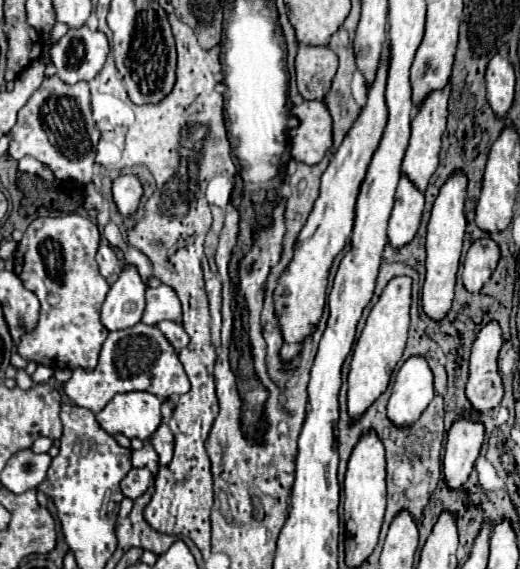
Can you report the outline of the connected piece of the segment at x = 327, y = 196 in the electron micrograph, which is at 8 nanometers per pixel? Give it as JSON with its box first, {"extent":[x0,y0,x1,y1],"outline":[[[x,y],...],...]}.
{"extent":[275,47,391,361],"outline":[[[385,47],[383,55],[381,55],[381,63],[377,67],[377,75],[367,91],[367,103],[361,109],[359,117],[355,119],[353,127],[349,129],[347,137],[343,139],[341,147],[333,155],[327,171],[323,173],[321,195],[315,201],[315,207],[313,207],[305,227],[299,233],[299,239],[295,245],[295,257],[293,257],[291,265],[285,269],[285,273],[279,277],[279,283],[275,289],[275,313],[279,317],[281,333],[285,339],[285,345],[281,349],[281,357],[285,361],[295,357],[303,349],[303,339],[315,329],[315,323],[319,321],[319,317],[323,313],[329,267],[331,267],[335,255],[345,247],[347,239],[351,237],[359,189],[365,179],[369,161],[381,141],[385,125],[387,125],[385,83],[387,83],[387,73],[389,73],[389,53],[391,53],[391,49]]]}

